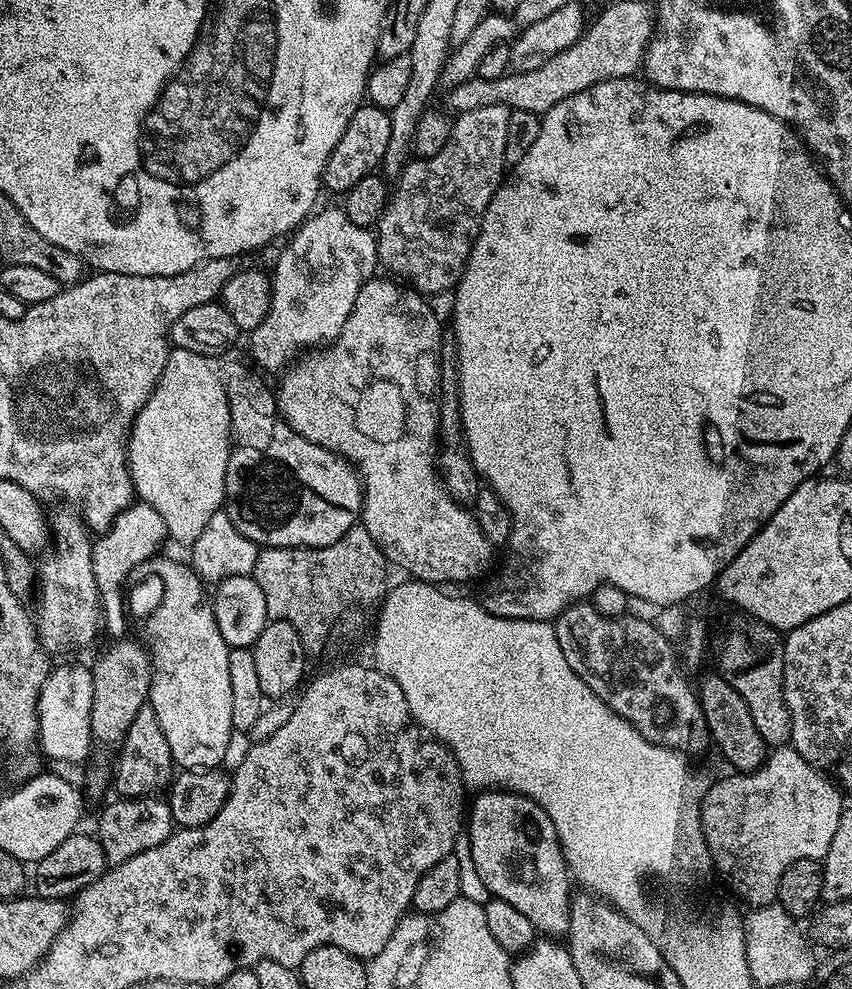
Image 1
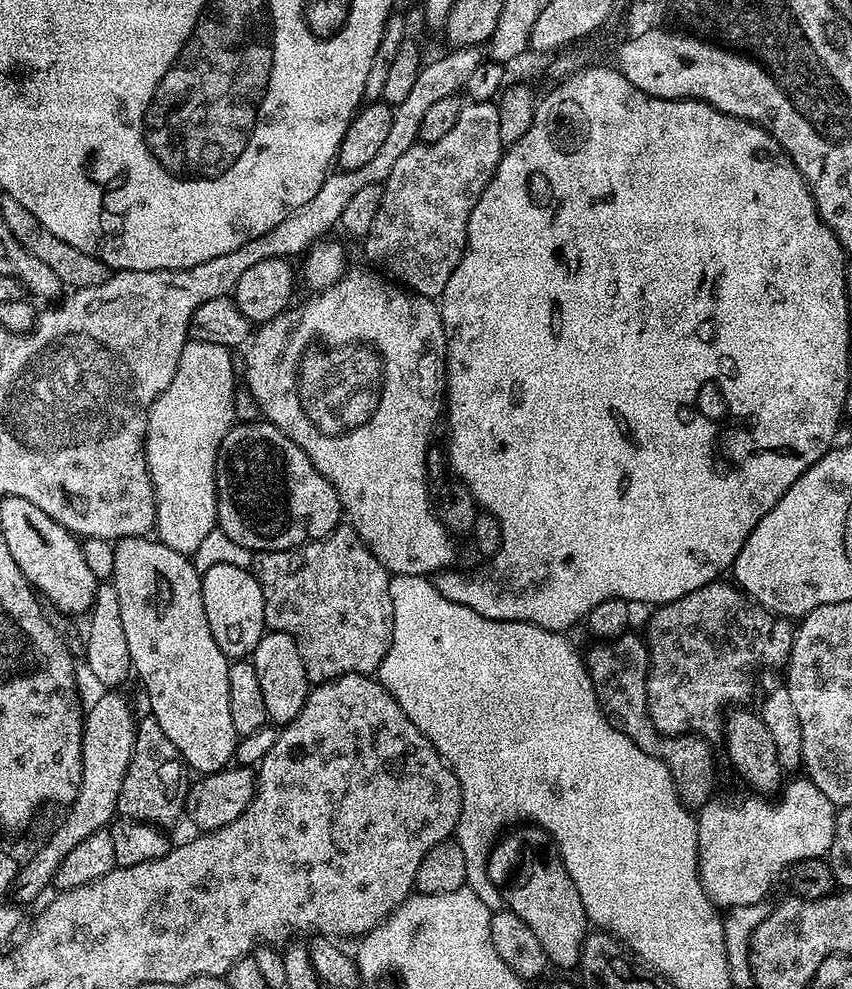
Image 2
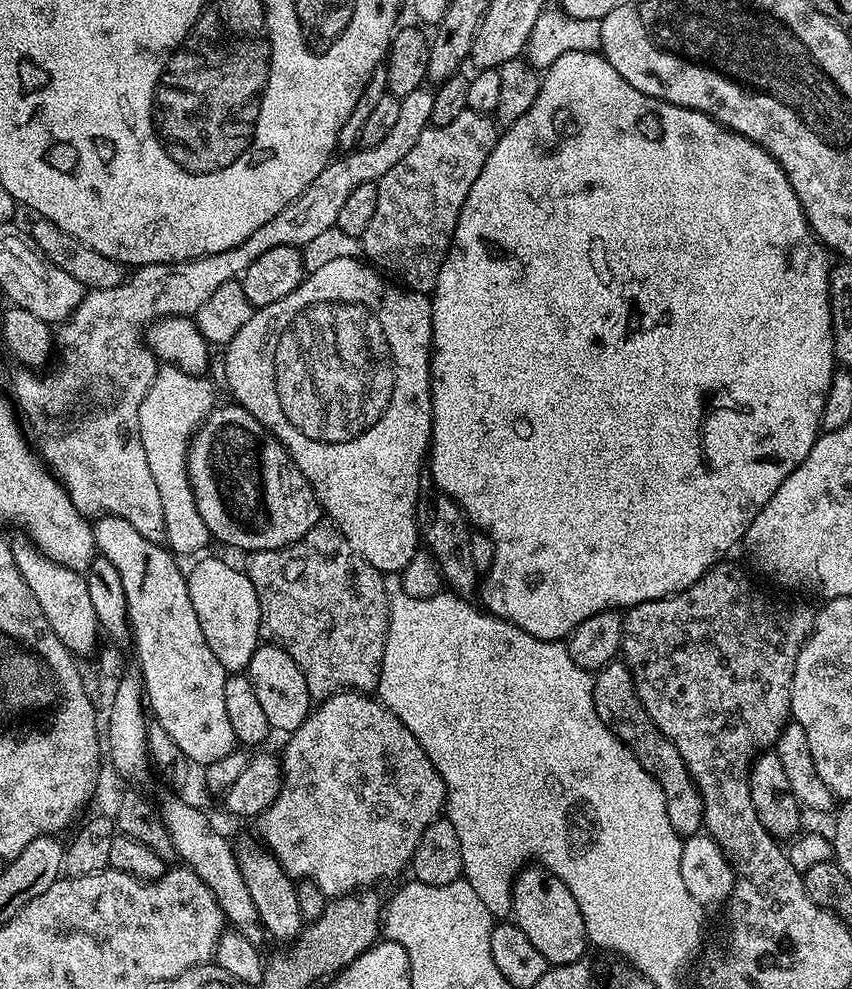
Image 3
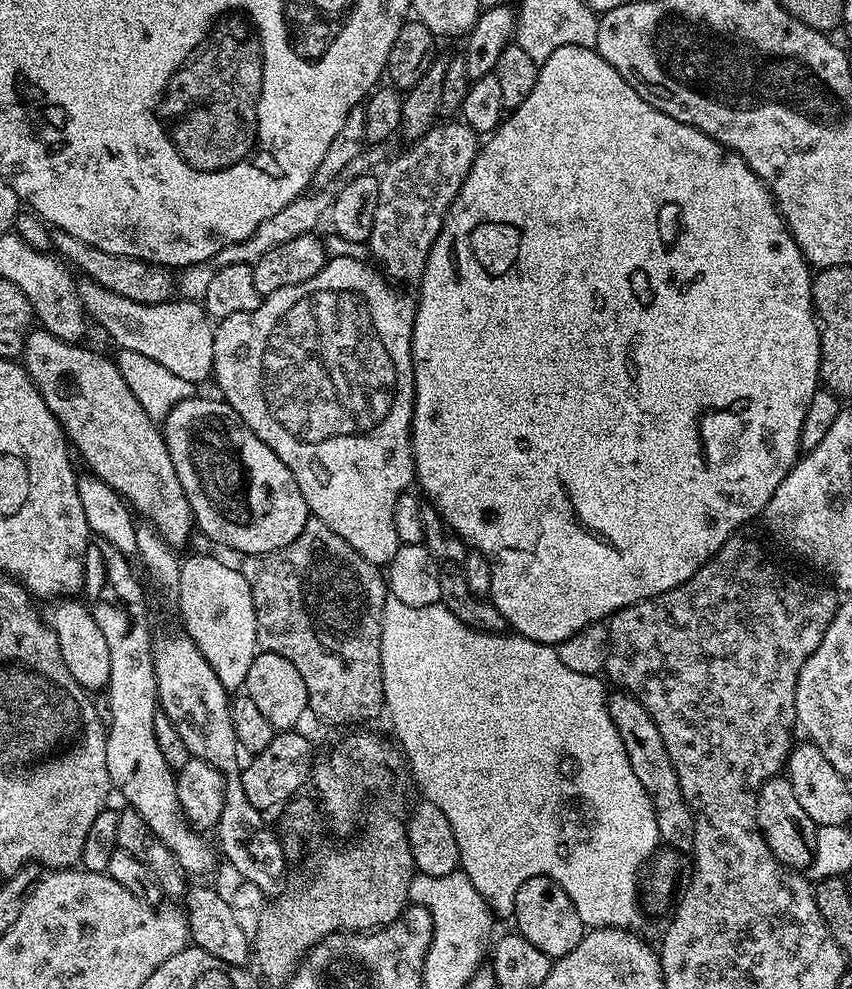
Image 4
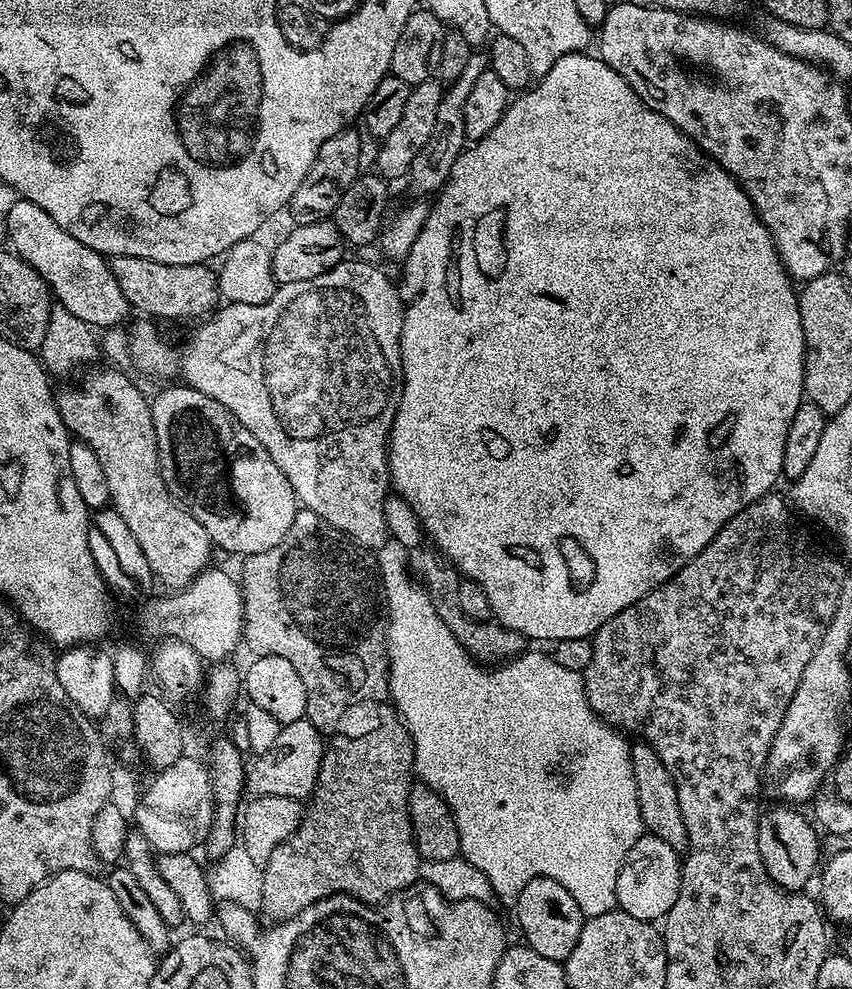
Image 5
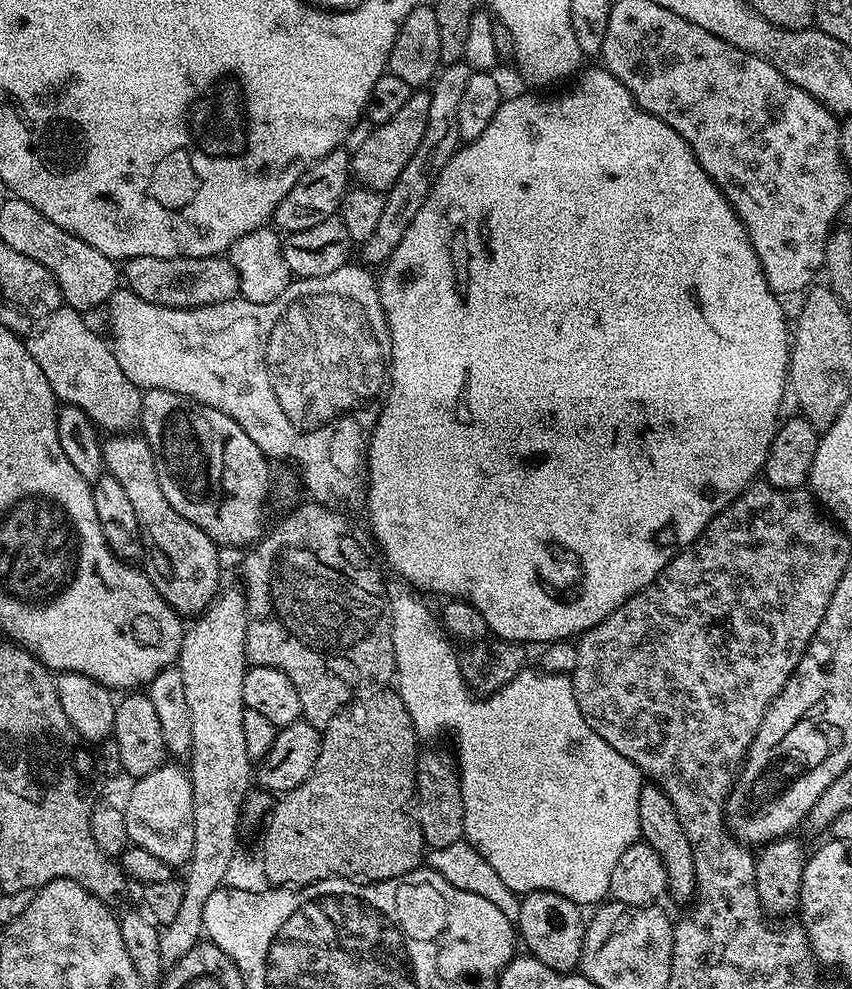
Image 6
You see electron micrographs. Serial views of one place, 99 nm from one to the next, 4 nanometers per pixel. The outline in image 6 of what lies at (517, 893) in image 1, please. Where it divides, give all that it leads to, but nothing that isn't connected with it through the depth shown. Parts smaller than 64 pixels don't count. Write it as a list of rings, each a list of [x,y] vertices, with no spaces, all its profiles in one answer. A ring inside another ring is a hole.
[[[529,892],[523,897],[520,904],[520,920],[518,916],[518,936],[531,955],[538,958],[538,962],[546,962],[550,970],[559,972],[576,972],[580,966],[580,955],[582,954],[582,942],[586,931],[586,920],[580,917],[581,905],[575,904],[573,900],[562,898],[553,892]]]

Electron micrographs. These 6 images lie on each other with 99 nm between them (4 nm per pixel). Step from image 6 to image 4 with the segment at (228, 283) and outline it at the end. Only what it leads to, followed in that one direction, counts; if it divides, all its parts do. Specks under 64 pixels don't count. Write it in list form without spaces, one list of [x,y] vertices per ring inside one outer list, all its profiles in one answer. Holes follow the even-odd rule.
[[[59,230],[51,233],[51,247],[61,257],[66,258],[67,263],[73,269],[81,268],[83,275],[91,281],[96,281],[106,288],[121,295],[122,298],[133,299],[138,303],[166,303],[174,296],[174,276],[163,264],[151,264],[145,260],[135,260],[129,256],[118,254],[106,254],[78,238]]]

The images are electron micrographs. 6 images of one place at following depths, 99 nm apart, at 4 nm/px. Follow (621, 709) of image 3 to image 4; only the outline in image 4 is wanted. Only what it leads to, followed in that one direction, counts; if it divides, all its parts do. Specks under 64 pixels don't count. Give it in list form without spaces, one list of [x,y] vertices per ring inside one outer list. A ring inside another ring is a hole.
[[[616,690],[613,693],[608,696],[608,713],[622,738],[622,746],[626,746],[626,758],[630,758],[634,775],[638,782],[642,782],[642,790],[646,790],[646,794],[652,796],[654,818],[658,822],[660,839],[677,853],[691,853],[694,846],[694,818],[690,806],[686,806],[682,798],[682,786],[678,786],[674,762],[670,754],[666,754],[666,742],[662,742],[662,734],[658,734],[654,718],[650,718],[637,696],[631,696],[626,690]]]

